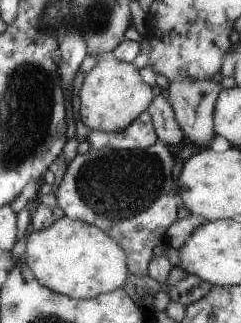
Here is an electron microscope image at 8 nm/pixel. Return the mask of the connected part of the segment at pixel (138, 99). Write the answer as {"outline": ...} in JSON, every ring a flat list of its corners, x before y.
{"outline":[[99,59,93,69,84,76,79,98,79,116,91,130,118,131,126,129,133,121,145,113,157,94,139,76,139,70,132,63,119,59]]}

